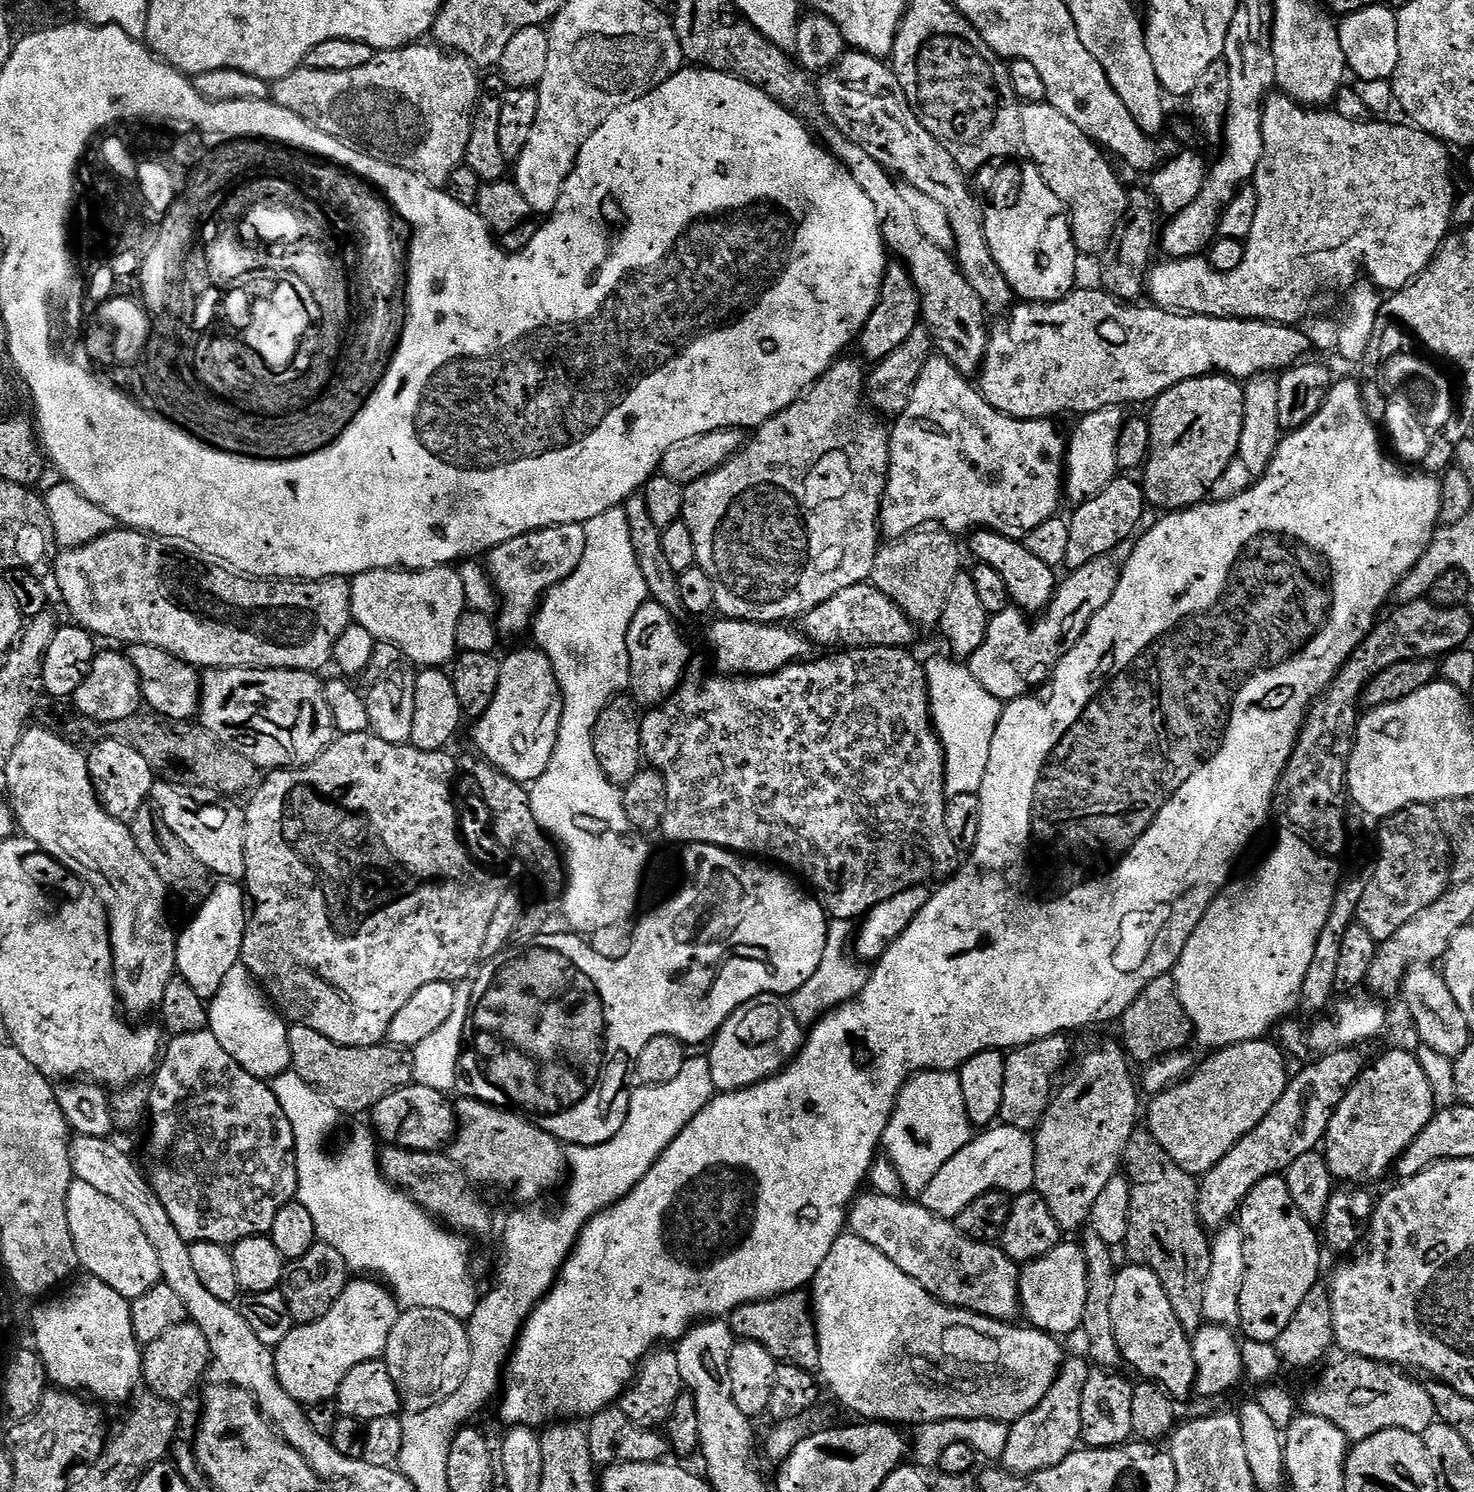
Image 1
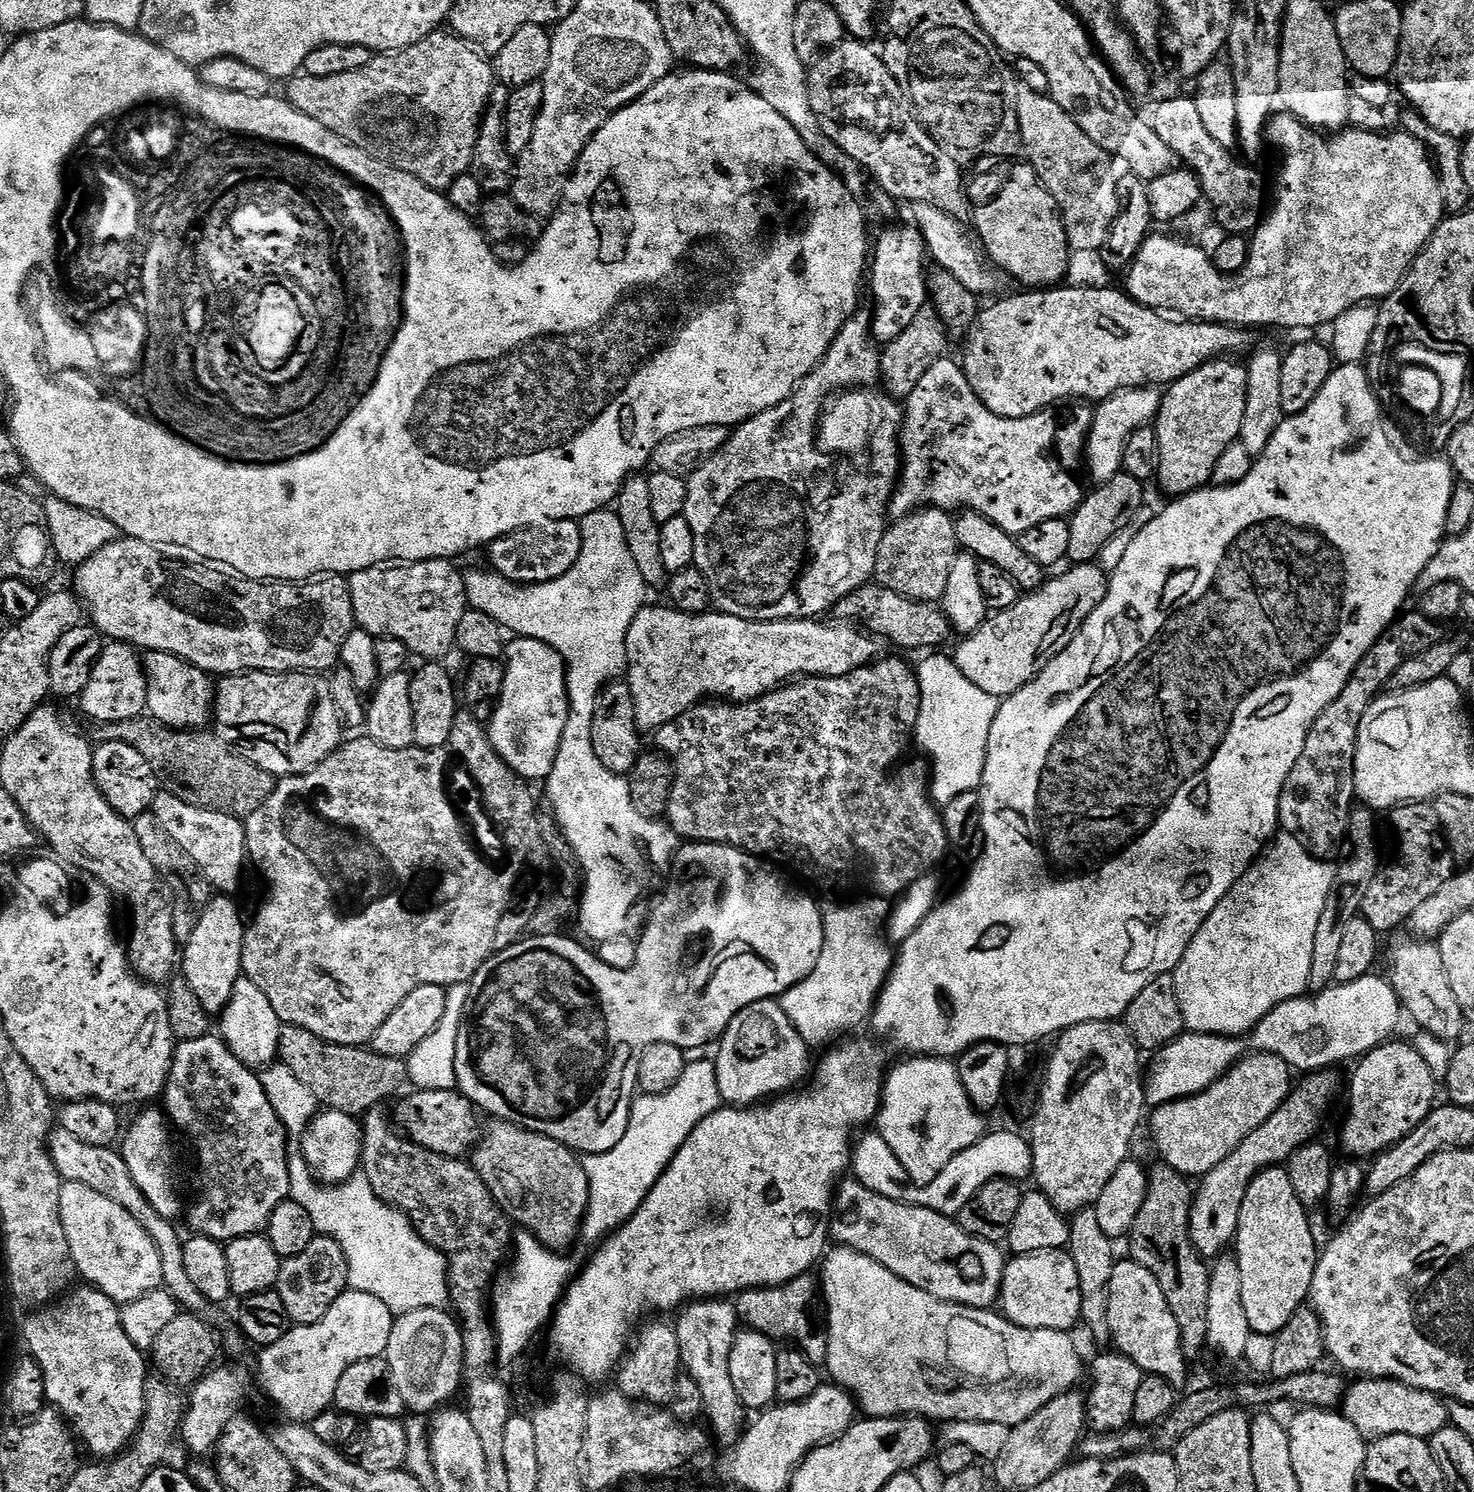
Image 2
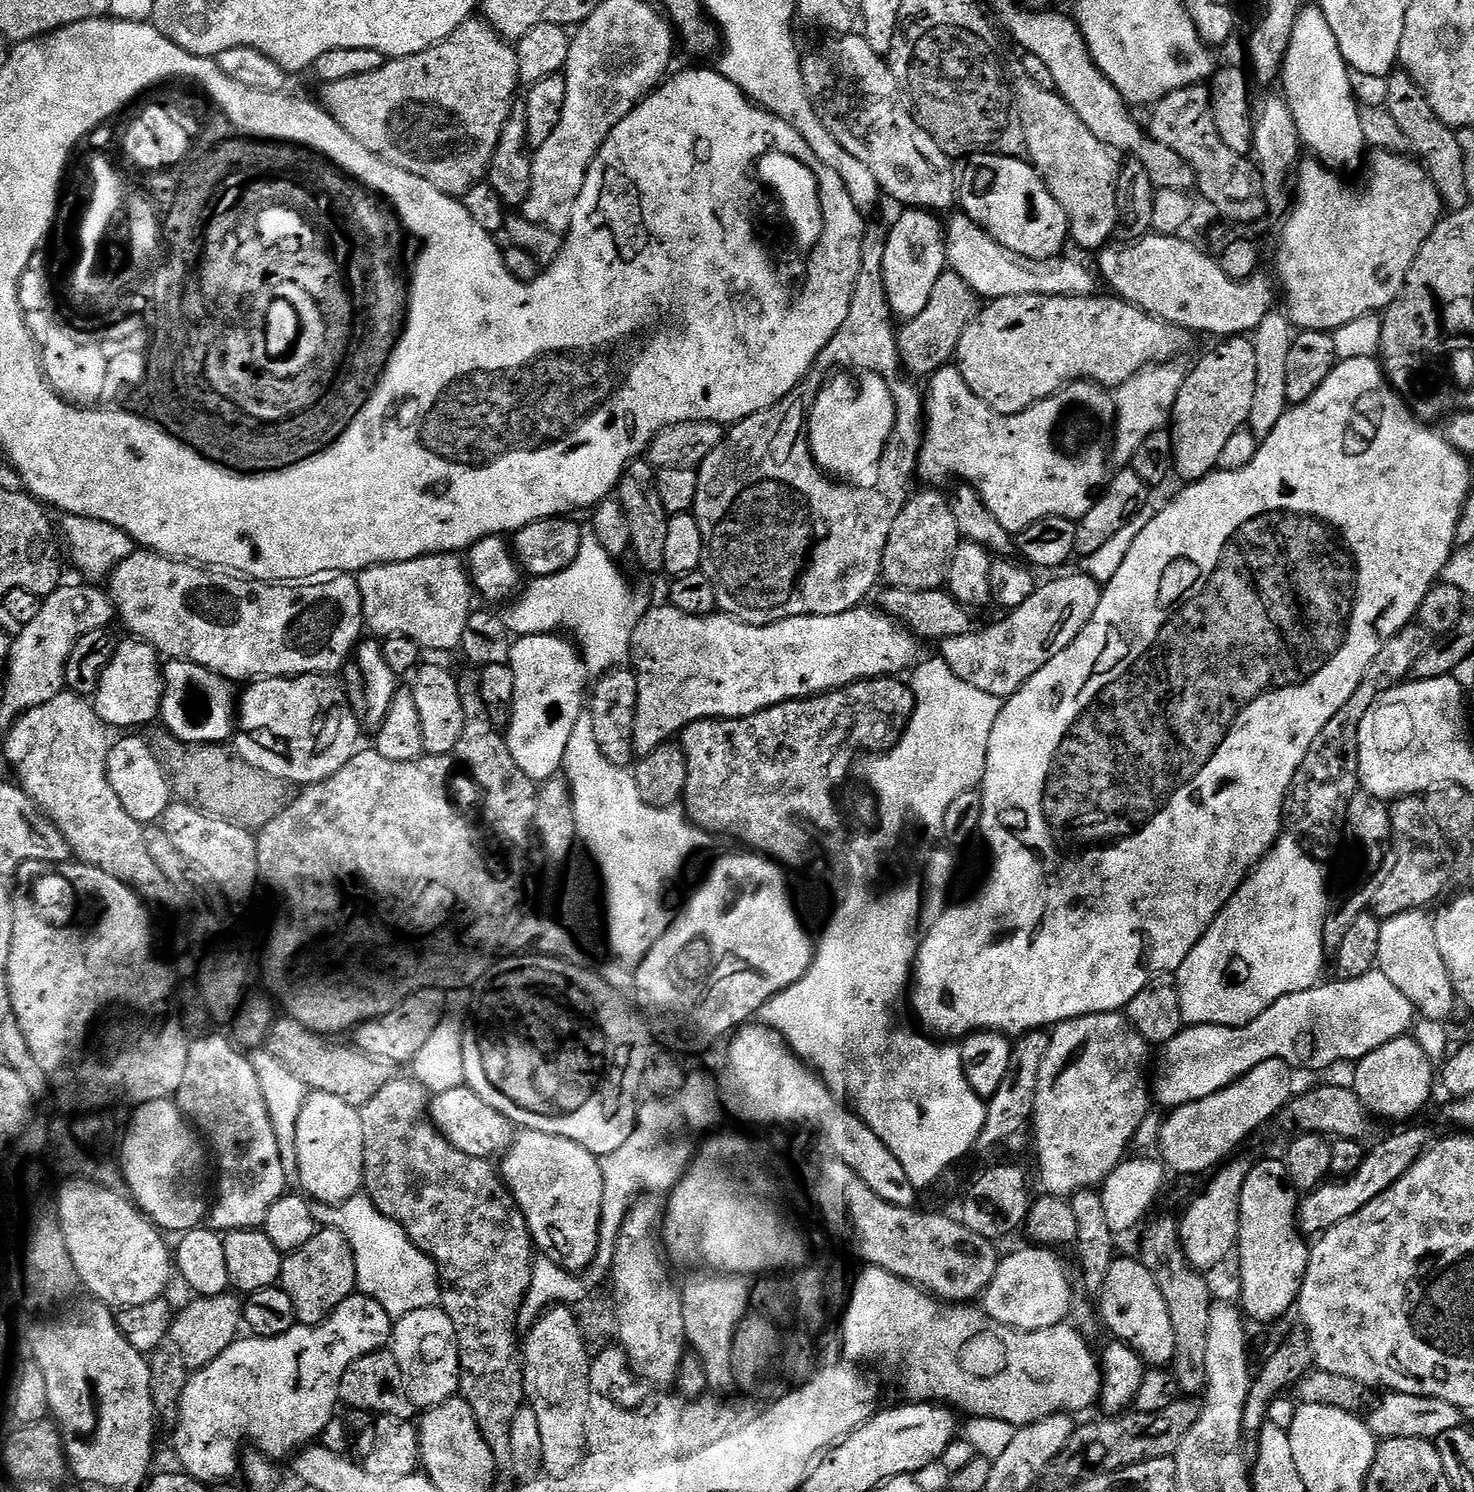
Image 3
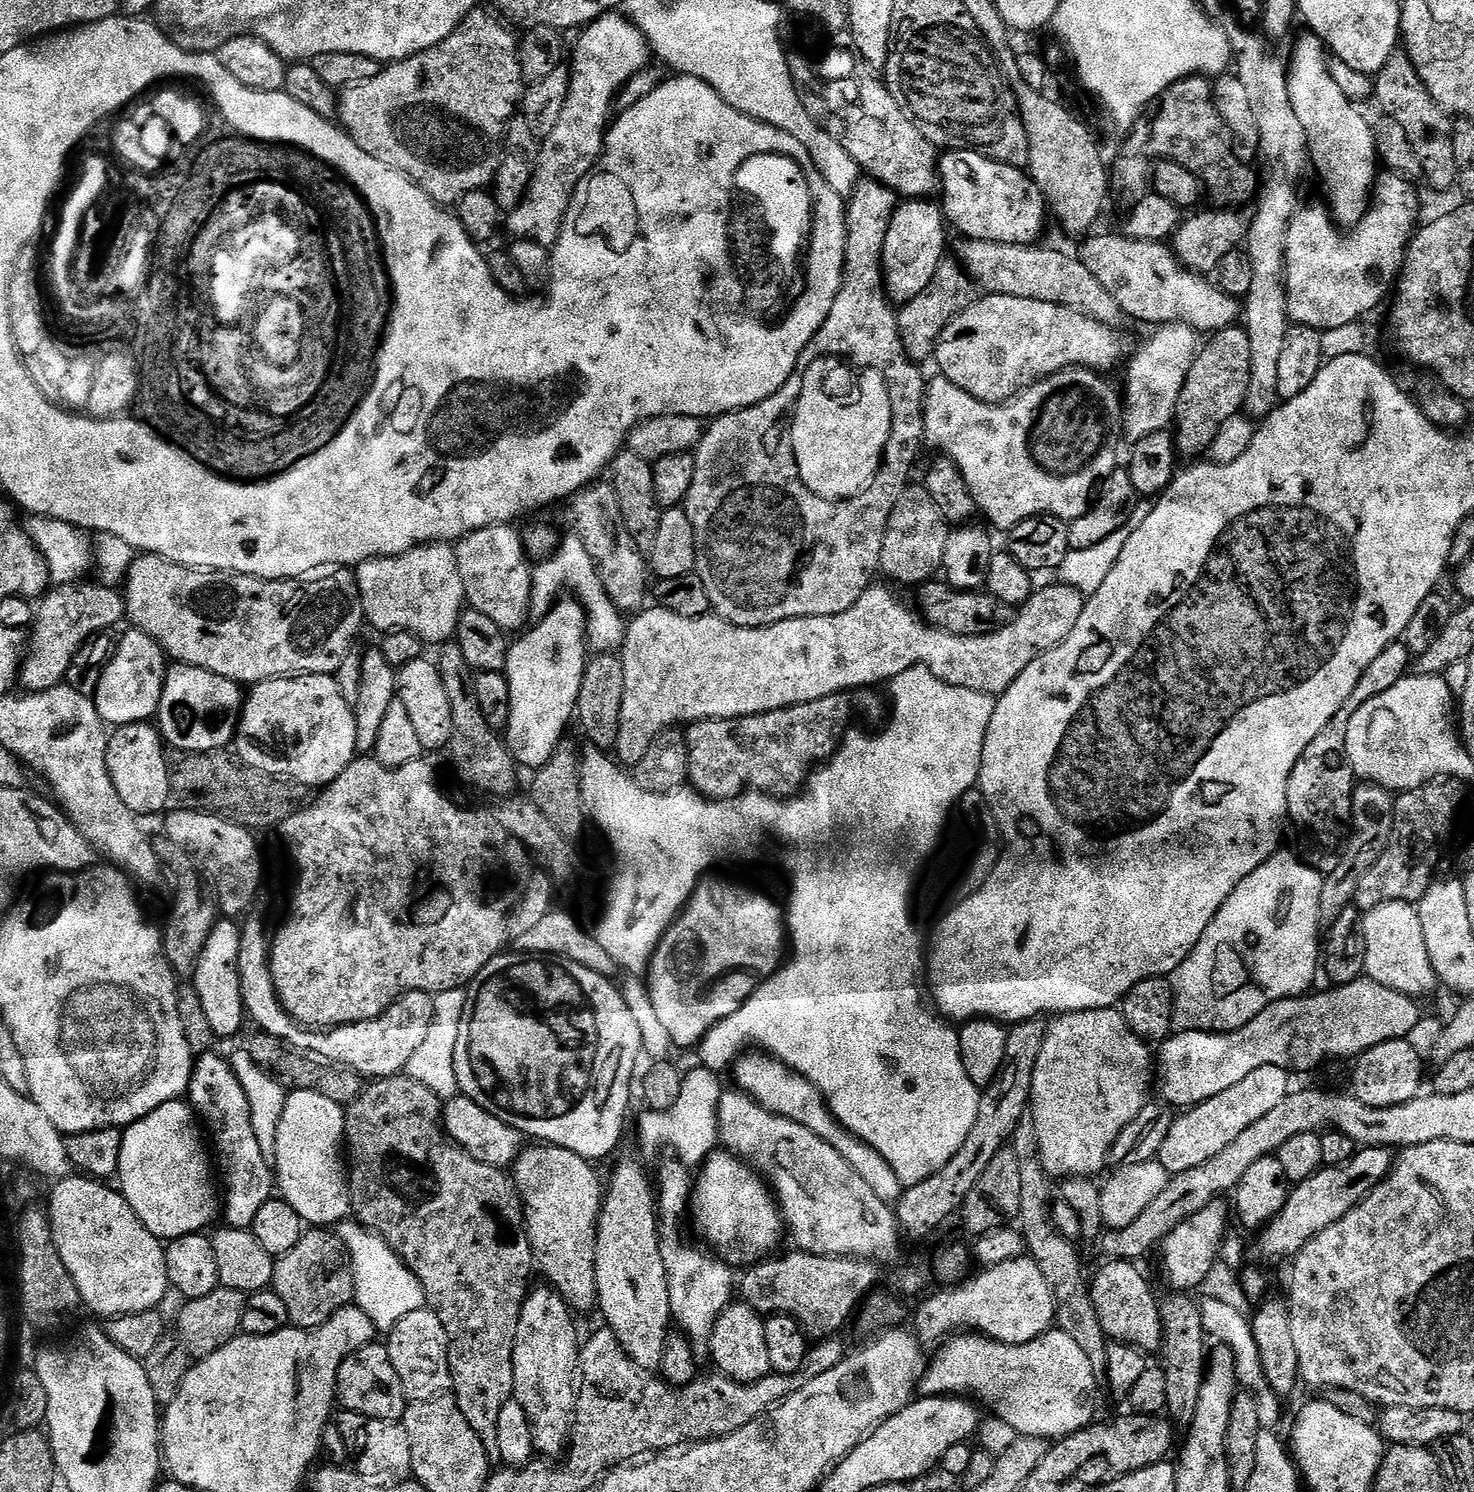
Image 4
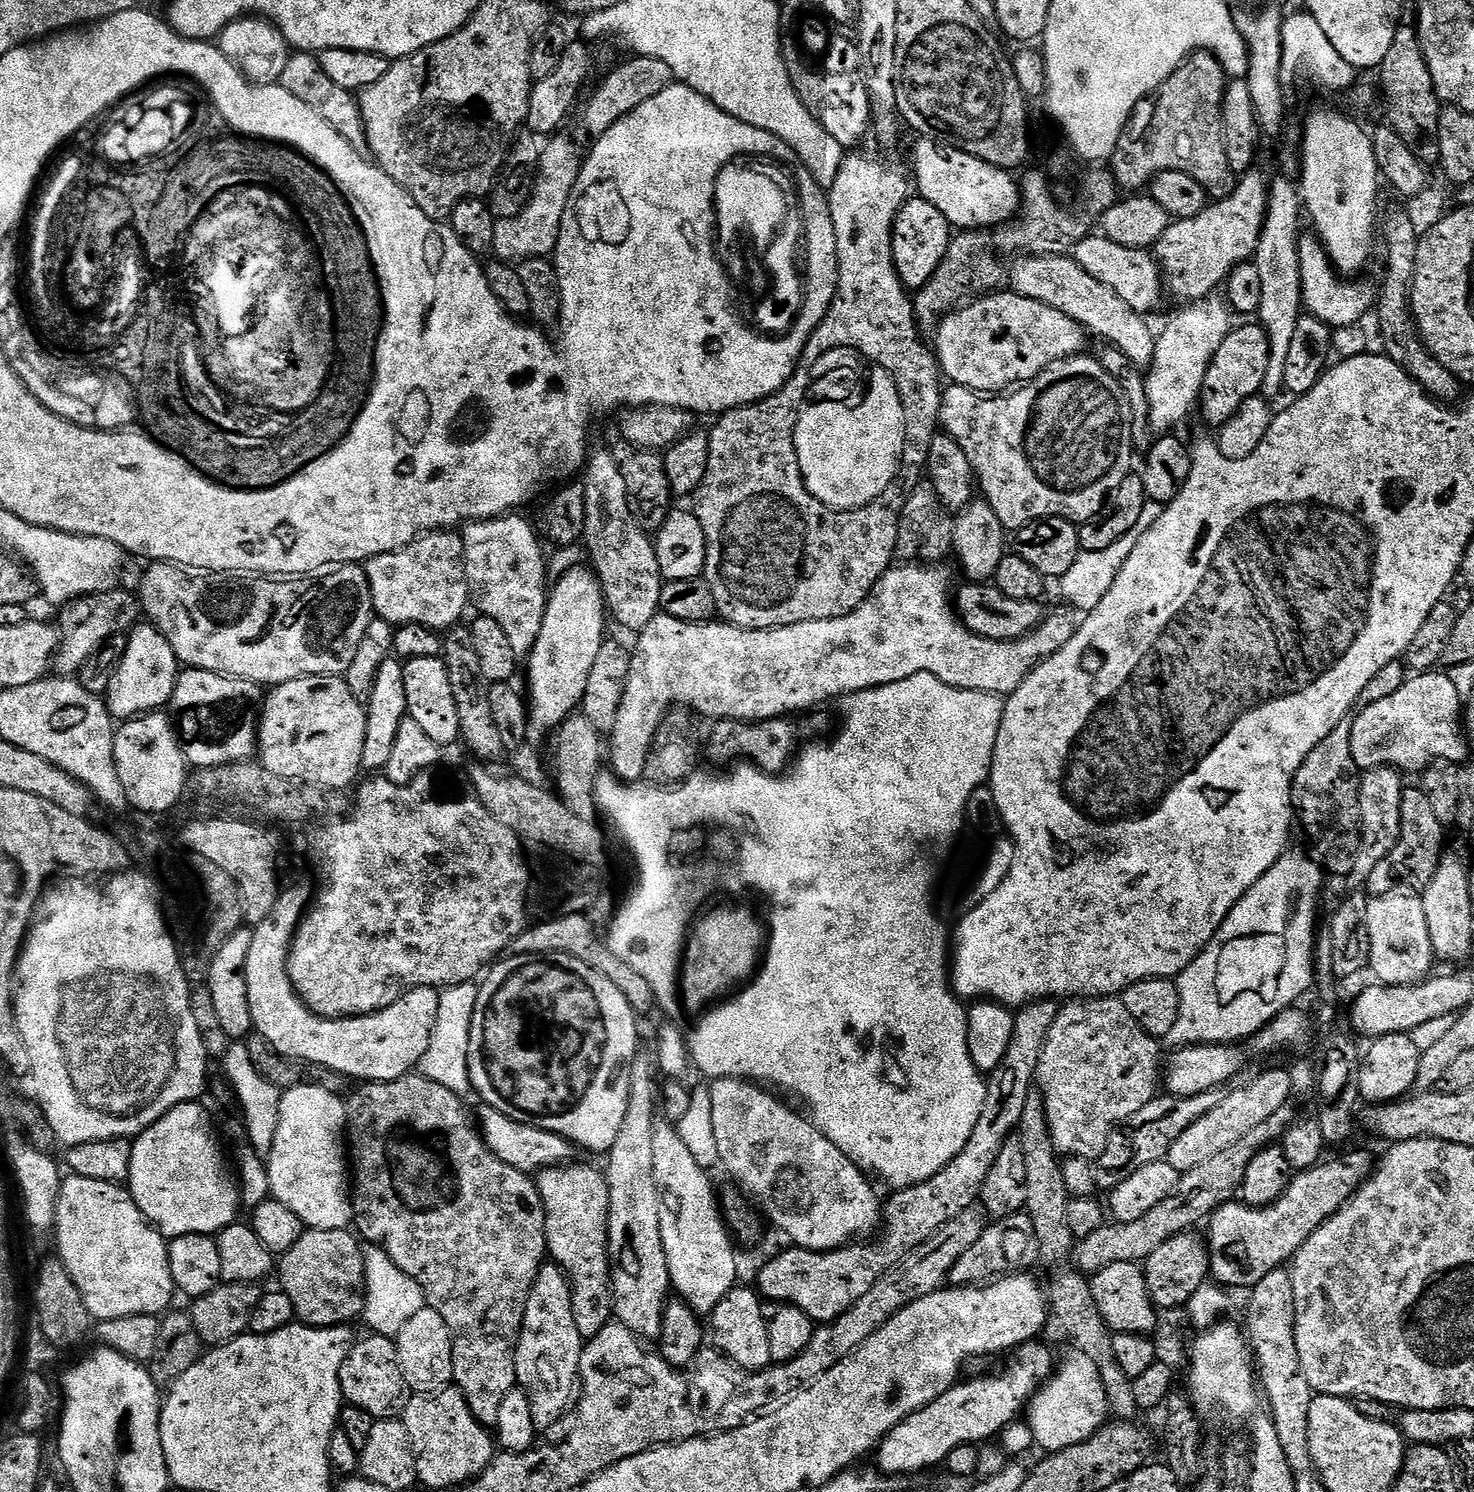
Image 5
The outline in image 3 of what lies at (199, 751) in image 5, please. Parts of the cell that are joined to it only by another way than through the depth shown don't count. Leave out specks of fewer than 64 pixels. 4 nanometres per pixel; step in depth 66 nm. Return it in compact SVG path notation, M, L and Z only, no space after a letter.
M169 659L167 663L163 665L162 668L162 679L164 681L164 688L160 698L160 712L159 719L162 721L164 719L163 727L174 737L178 738L182 742L190 742L191 744L224 744L227 741L227 736L231 737L234 732L234 711L238 704L238 696L234 691L232 693L233 685L229 681L225 680L224 677L220 676L216 672L211 672L209 668L203 668L198 666L194 662L189 660L174 660Z

